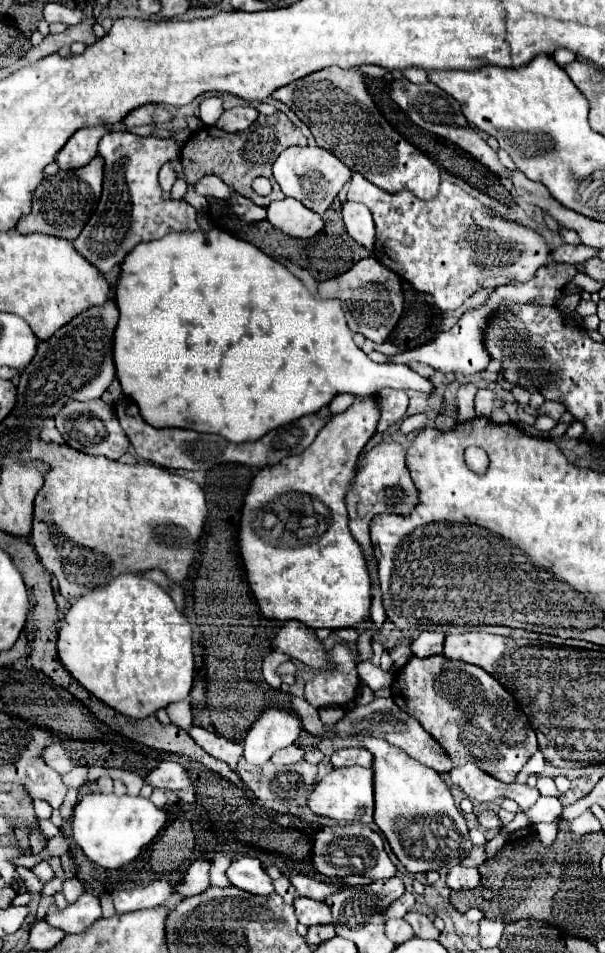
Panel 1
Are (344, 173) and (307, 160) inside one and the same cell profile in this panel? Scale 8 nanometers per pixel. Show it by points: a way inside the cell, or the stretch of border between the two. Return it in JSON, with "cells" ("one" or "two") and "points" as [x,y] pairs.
{"cells":"one","points":[[326,168]]}

